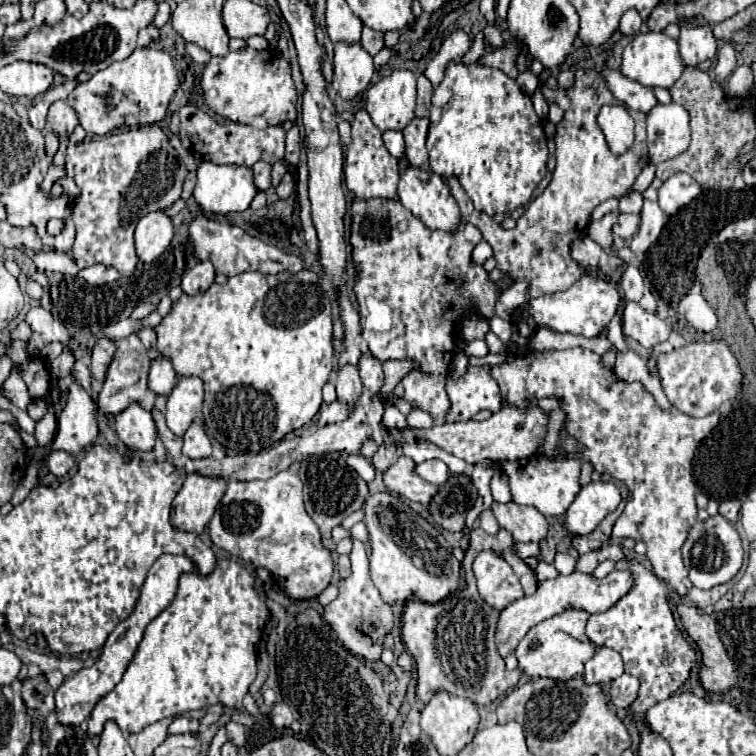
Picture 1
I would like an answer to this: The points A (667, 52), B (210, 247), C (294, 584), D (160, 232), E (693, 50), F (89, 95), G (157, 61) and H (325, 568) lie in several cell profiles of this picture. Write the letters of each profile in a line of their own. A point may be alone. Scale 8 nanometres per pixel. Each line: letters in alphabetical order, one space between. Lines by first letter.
A
B
C H
D
E
F G

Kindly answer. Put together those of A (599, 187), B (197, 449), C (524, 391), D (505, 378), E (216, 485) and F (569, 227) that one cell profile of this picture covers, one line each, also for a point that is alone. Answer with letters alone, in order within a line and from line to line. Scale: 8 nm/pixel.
A F
B
C D
E

